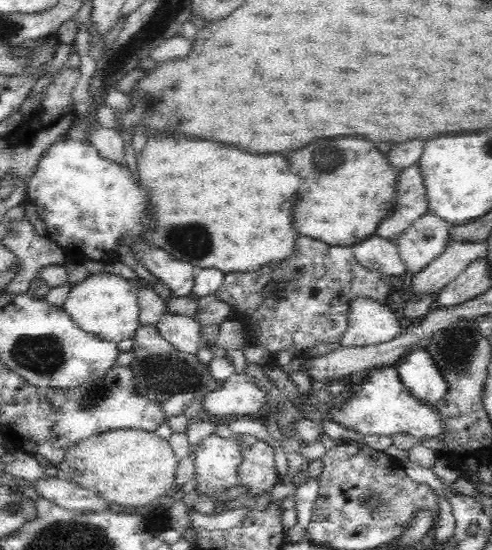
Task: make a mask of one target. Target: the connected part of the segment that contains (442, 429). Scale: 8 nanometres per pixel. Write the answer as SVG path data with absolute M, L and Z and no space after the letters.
M396 366L374 368L364 382L352 392L339 407L332 407L328 414L333 421L346 430L354 430L365 436L392 436L396 433L410 434L418 439L442 438L449 433L444 416L434 404L426 404L417 399L402 383Z

